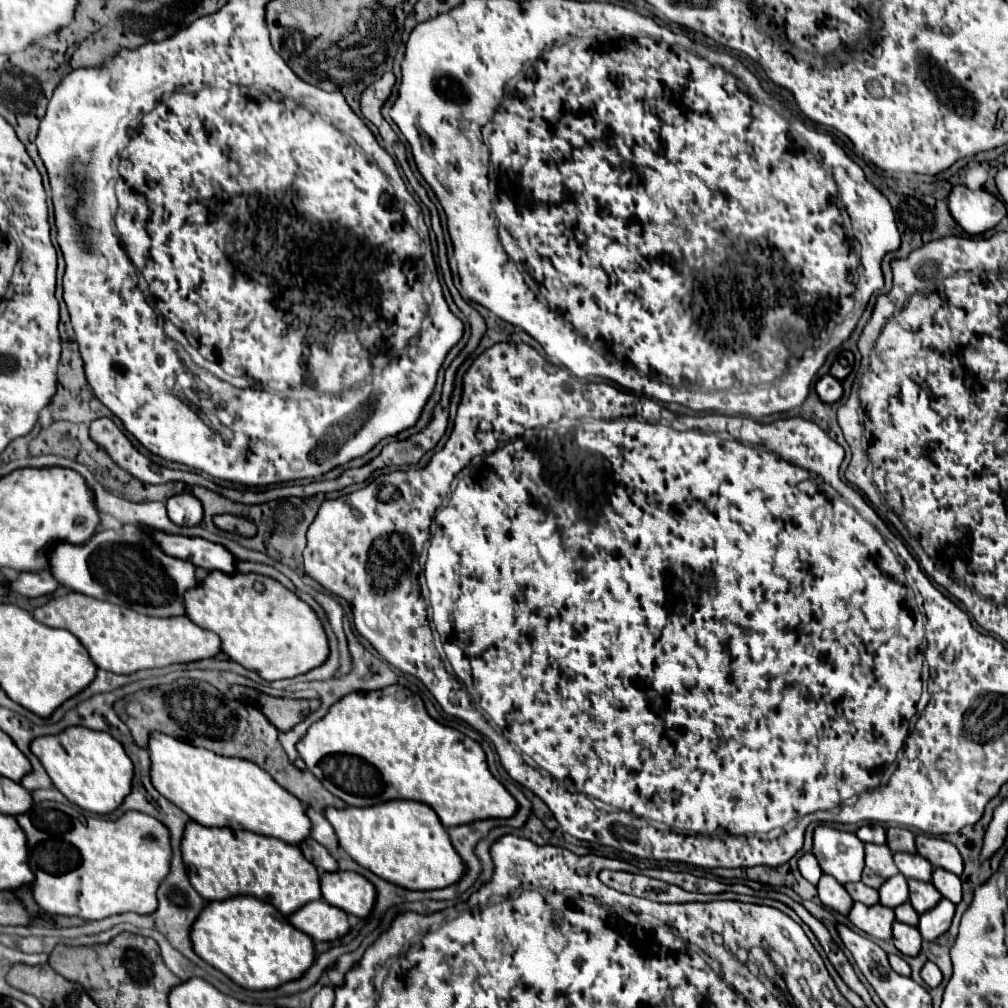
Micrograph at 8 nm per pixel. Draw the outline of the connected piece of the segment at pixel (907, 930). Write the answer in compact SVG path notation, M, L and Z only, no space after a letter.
M899 921L893 923L893 943L903 955L915 957L921 951L921 941L923 939L921 939L921 933L917 931L917 927L903 925Z

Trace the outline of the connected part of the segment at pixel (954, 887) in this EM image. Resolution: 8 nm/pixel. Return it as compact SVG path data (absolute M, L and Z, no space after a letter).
M935 869L933 877L931 877L931 883L951 903L957 905L961 901L961 879L957 875L947 873L945 869Z

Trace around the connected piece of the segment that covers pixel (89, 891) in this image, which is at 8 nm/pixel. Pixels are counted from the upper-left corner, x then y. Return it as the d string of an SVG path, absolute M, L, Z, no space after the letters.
M41 801L15 819L27 835L29 867L35 875L35 881L31 883L33 899L47 913L73 915L73 917L83 915L83 919L89 921L89 919L105 919L109 915L127 911L153 913L157 909L155 891L163 881L163 877L169 873L171 845L167 827L159 823L155 817L139 811L127 811L123 817L107 821L107 819L85 817L71 805Z

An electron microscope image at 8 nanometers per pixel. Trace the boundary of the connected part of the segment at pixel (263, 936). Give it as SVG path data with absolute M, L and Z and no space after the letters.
M249 895L211 901L191 927L195 953L245 989L273 989L301 977L313 963L311 937L295 929L271 903Z

